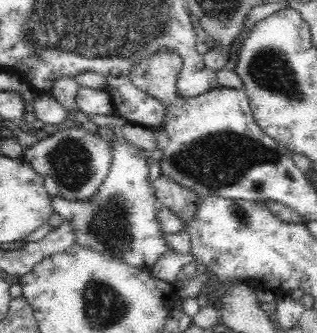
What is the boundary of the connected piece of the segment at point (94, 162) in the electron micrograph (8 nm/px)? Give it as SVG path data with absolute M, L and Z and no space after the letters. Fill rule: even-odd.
M76 124L72 128L57 130L24 149L23 157L42 177L52 178L59 184L64 199L89 198L107 176L112 154L108 139Z

